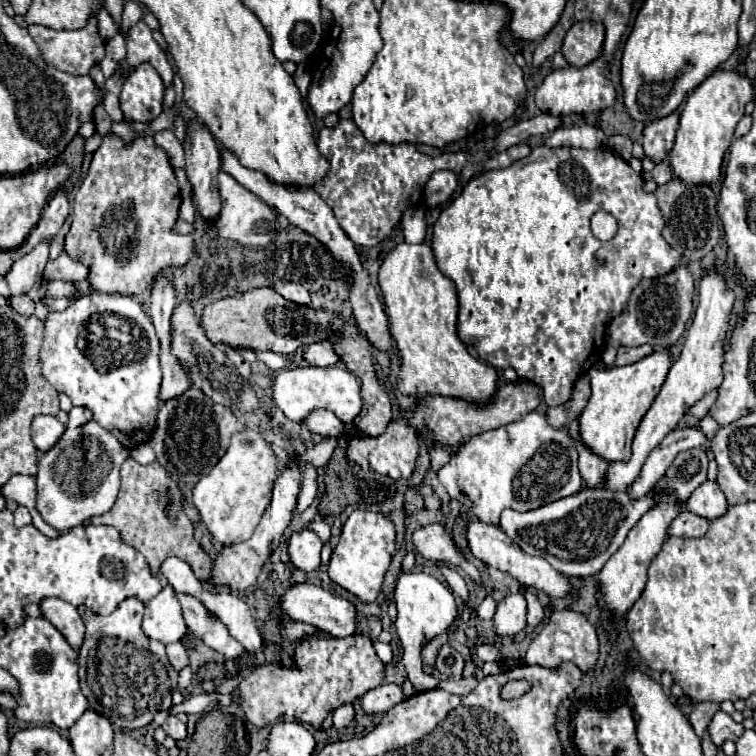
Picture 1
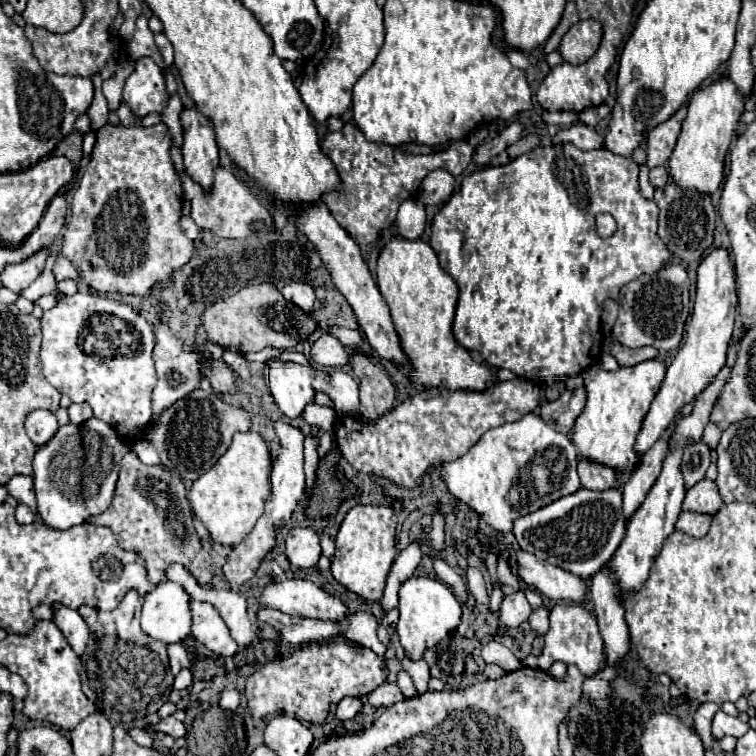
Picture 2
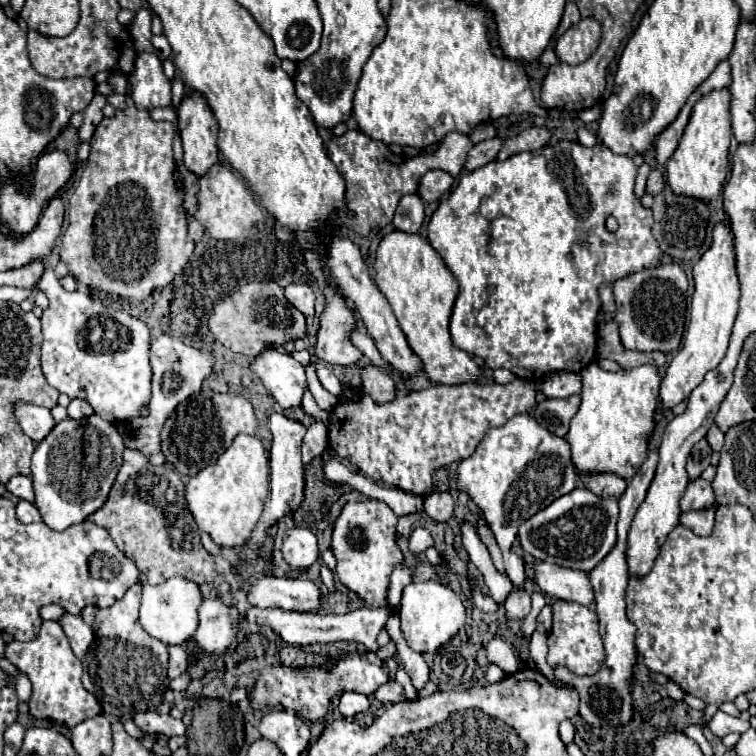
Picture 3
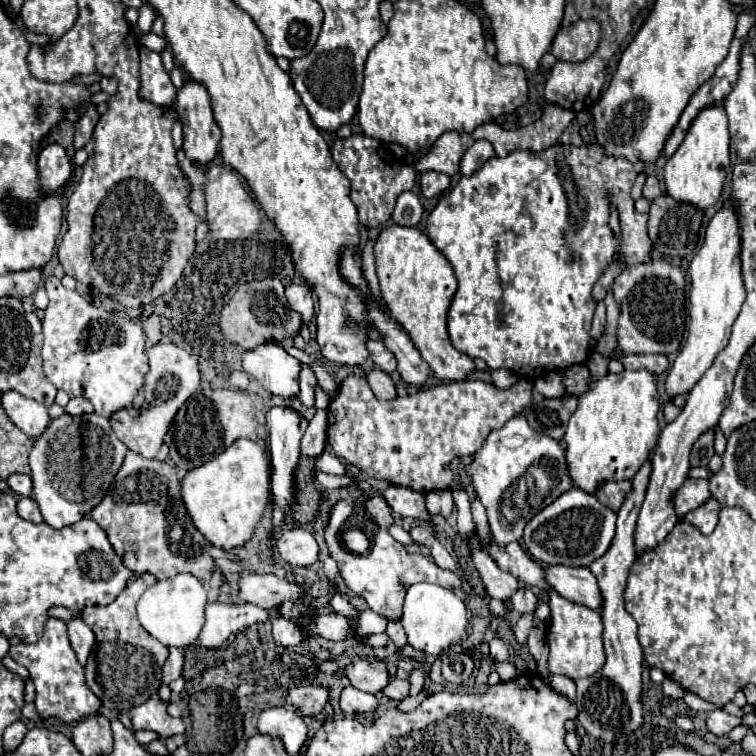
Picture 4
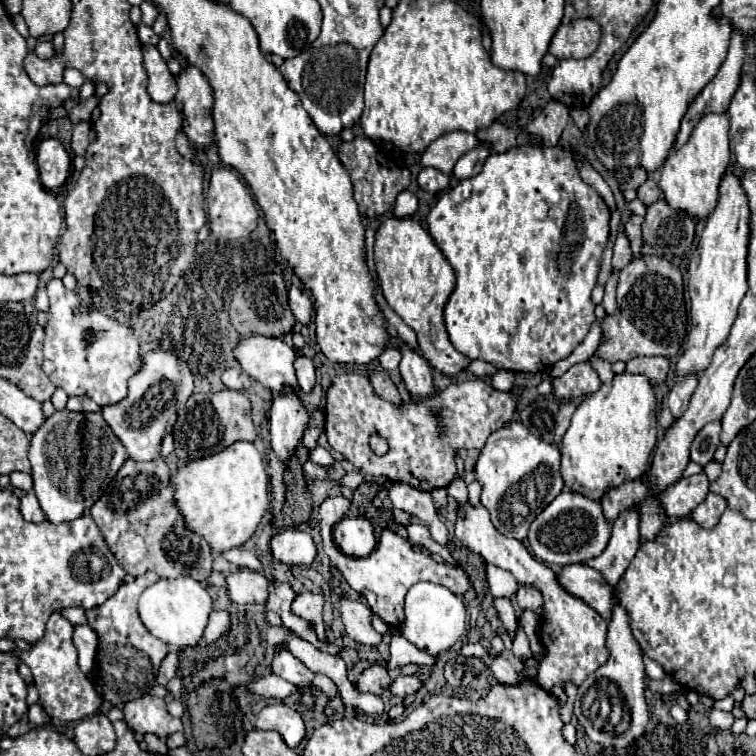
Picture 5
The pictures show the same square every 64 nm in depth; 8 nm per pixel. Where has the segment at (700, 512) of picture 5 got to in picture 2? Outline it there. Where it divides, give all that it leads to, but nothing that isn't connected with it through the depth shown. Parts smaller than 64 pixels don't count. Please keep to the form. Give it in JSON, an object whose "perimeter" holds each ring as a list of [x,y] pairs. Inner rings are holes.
{"perimeter":[[[680,512],[678,522],[676,522],[676,530],[694,536],[694,538],[702,538],[708,528],[710,528],[712,516],[708,514],[696,514],[696,512]]]}

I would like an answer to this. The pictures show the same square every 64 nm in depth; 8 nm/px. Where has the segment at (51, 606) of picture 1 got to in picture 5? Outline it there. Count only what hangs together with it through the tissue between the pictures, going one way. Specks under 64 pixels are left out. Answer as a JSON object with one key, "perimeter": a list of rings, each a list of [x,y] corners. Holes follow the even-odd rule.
{"perimeter":[[[86,624],[74,626],[74,646],[78,650],[78,666],[88,676],[88,670],[92,670],[96,646],[98,646],[96,632]]]}

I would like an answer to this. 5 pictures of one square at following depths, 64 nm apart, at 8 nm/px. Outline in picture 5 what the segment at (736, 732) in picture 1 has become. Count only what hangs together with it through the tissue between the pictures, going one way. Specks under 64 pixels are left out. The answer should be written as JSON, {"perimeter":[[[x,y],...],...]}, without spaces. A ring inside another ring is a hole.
{"perimeter":[[[716,708],[710,710],[708,720],[710,720],[710,726],[716,728],[716,730],[730,730],[730,726],[734,724],[734,716],[730,712],[722,712],[722,710],[716,710]]]}

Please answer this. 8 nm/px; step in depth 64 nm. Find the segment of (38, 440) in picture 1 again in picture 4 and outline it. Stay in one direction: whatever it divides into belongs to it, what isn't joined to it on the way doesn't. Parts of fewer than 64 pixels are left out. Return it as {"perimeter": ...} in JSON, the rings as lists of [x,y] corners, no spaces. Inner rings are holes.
{"perimeter":[[[8,392],[2,396],[2,406],[10,420],[30,438],[40,438],[42,432],[50,424],[50,416],[46,406],[40,406],[38,402],[24,398],[22,394]]]}

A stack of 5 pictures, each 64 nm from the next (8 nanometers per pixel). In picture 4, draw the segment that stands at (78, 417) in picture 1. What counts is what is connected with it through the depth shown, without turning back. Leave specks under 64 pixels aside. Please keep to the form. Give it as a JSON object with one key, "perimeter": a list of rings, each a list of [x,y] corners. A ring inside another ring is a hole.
{"perimeter":[[[72,398],[72,400],[68,402],[68,406],[66,406],[66,412],[68,412],[70,416],[82,416],[82,414],[94,412],[94,408],[92,408],[92,404],[90,404],[86,398]]]}

